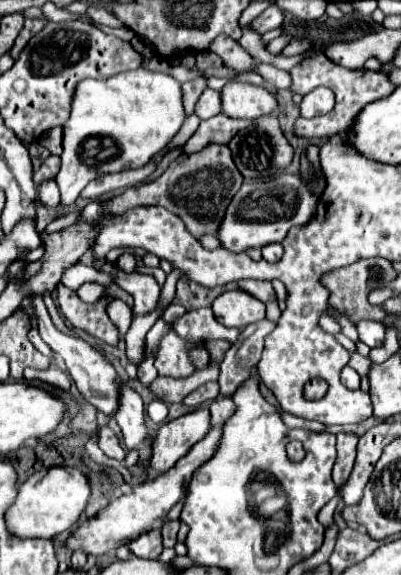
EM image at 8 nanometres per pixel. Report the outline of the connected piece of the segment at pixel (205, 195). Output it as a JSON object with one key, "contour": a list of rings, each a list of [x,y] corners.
{"contour":[[[210,144],[200,152],[180,154],[160,178],[148,184],[128,188],[124,194],[106,200],[104,208],[110,210],[112,214],[122,214],[134,206],[158,204],[178,214],[184,220],[188,232],[198,238],[200,234],[216,234],[224,210],[240,186],[242,186],[242,176],[232,162],[230,148],[226,144]]]}

